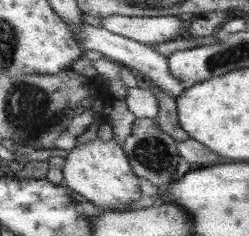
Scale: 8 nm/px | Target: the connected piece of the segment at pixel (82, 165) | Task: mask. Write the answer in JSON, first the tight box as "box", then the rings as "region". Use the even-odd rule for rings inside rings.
{"box":[62,139,139,212],"region":[[[93,139],[84,145],[75,146],[68,151],[63,165],[62,174],[68,187],[82,195],[94,205],[103,210],[115,210],[115,212],[129,210],[129,202],[134,195],[139,195],[139,176],[132,169],[132,163],[126,155],[124,146],[115,139],[103,141]]]}

